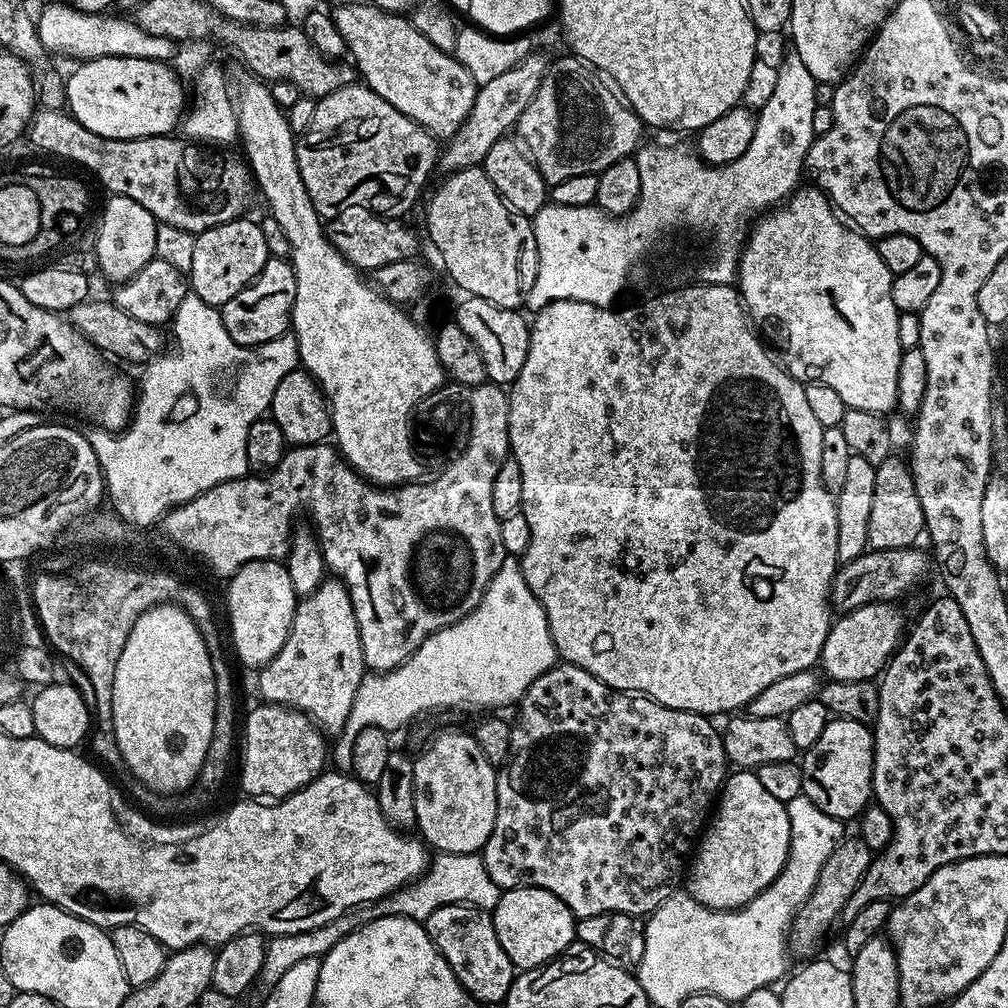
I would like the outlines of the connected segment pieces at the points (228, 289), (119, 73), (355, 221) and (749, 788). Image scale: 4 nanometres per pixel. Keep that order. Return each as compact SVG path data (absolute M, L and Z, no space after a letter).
M237 218L199 233L192 244L192 272L190 288L202 302L223 306L259 276L262 266L270 258L266 238L254 219Z
M103 56L97 60L85 60L68 76L65 86L67 111L94 134L102 138L133 140L147 136L166 136L181 127L186 115L186 84L176 77L176 72L163 60L146 58L122 58Z
M350 206L331 217L326 224L329 242L345 256L349 264L361 270L375 270L390 266L390 262L413 259L417 255L416 247L420 244L415 230L403 224L403 219L389 218L384 214L375 216L372 212L375 211L365 206Z
M733 771L725 779L719 793L714 819L695 845L686 876L686 891L707 908L723 912L740 908L772 884L783 870L789 850L790 818L787 807L762 787L755 771Z

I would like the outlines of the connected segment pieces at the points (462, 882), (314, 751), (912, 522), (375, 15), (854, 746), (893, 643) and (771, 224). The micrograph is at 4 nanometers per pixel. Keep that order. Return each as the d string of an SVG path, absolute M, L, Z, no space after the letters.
M439 853L436 860L429 863L424 873L411 884L404 885L391 895L376 901L373 905L360 905L349 912L344 912L338 918L332 919L325 926L315 927L314 930L302 931L294 935L271 937L265 945L262 970L259 981L263 987L269 988L277 984L279 977L286 974L295 962L305 958L322 958L329 950L338 944L346 934L378 917L398 916L408 917L420 923L425 923L430 914L442 905L469 904L480 911L491 912L500 900L501 888L486 873L483 859L472 853L470 855L454 855Z
M267 702L257 705L257 708L242 720L244 761L240 764L240 784L244 787L243 795L248 798L283 798L302 790L325 771L330 760L330 744L329 741L324 741L325 733L316 727L316 723L304 713L297 712L295 708L285 708L283 704Z
M893 454L886 462L876 465L874 474L874 499L870 505L870 522L866 529L868 547L872 550L894 550L895 548L911 548L917 543L919 536L925 535L922 502L918 498L918 490L914 486L912 469Z
M371 2L340 4L336 9L331 9L330 15L333 26L345 40L347 55L359 79L374 94L390 102L394 110L406 114L406 118L418 122L418 126L422 126L431 136L437 138L450 138L459 130L462 122L466 122L470 114L470 106L474 106L478 85L462 62L456 60L453 53L438 50L438 46L434 46L434 42L430 42L426 34L422 34L413 26L407 15L387 12L374 6Z
M843 718L829 719L826 730L802 756L802 794L818 810L841 822L855 821L873 799L874 774L873 729L862 722Z
M877 602L874 604L867 604L861 608L856 608L853 612L846 612L840 615L837 615L832 621L832 629L828 632L826 636L826 642L822 646L822 654L820 655L818 664L819 667L824 667L823 675L827 677L829 681L836 681L838 683L850 683L854 681L862 680L872 680L875 679L883 670L887 667L888 661L892 658L895 653L898 645L901 643L902 637L906 632L906 624L904 628L904 616L902 613L896 609L897 605L892 602Z
M815 186L804 187L797 187L796 191L783 204L761 215L755 221L757 224L753 226L752 233L748 236L748 245L745 246L744 253L738 256L738 291L740 299L744 301L744 307L753 321L769 320L772 324L780 323L780 328L784 331L785 336L785 361L783 360L783 363L786 365L788 373L795 380L822 382L822 386L831 386L842 397L842 402L846 402L848 408L888 414L891 408L895 409L897 407L898 366L900 365L902 351L898 342L898 318L900 313L896 311L894 298L892 297L892 272L886 270L882 258L878 258L875 243L869 237L857 232L855 228L845 223L836 209L832 207L831 200L819 188Z

